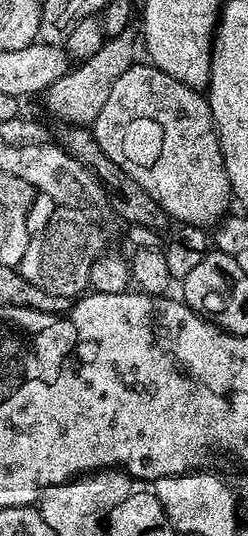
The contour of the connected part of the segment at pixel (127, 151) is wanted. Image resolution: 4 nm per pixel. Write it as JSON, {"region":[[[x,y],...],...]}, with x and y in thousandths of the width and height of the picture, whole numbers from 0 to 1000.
{"region":[[[544,116],[484,138],[484,146],[468,146],[452,168],[435,168],[435,183],[403,213],[387,213],[371,244],[403,280],[419,280],[419,287],[435,287],[516,332],[548,332],[548,340],[629,369],[690,412],[843,427],[931,394],[935,360],[879,263],[879,241],[855,220],[847,188],[802,166],[710,153],[694,138],[661,138],[661,131],[601,116]]]}

